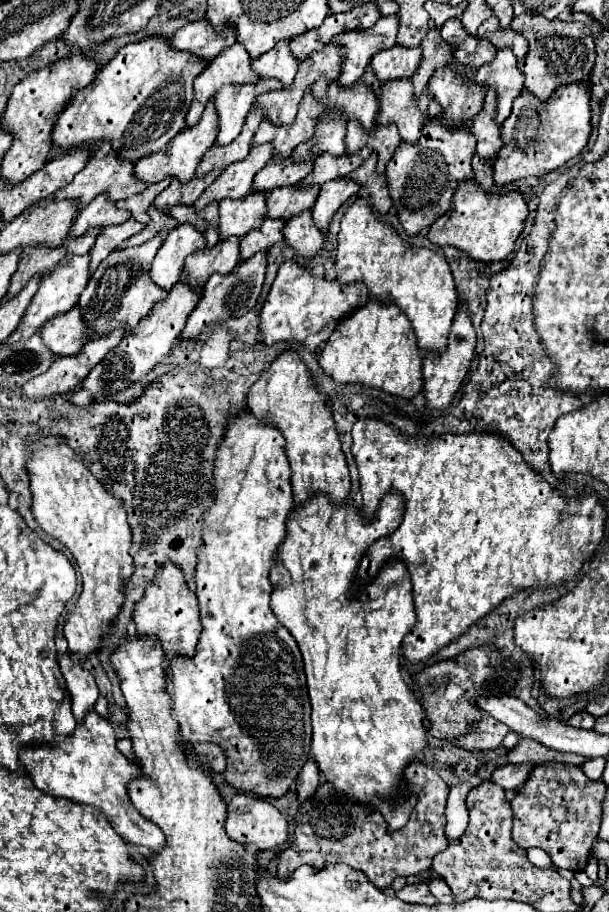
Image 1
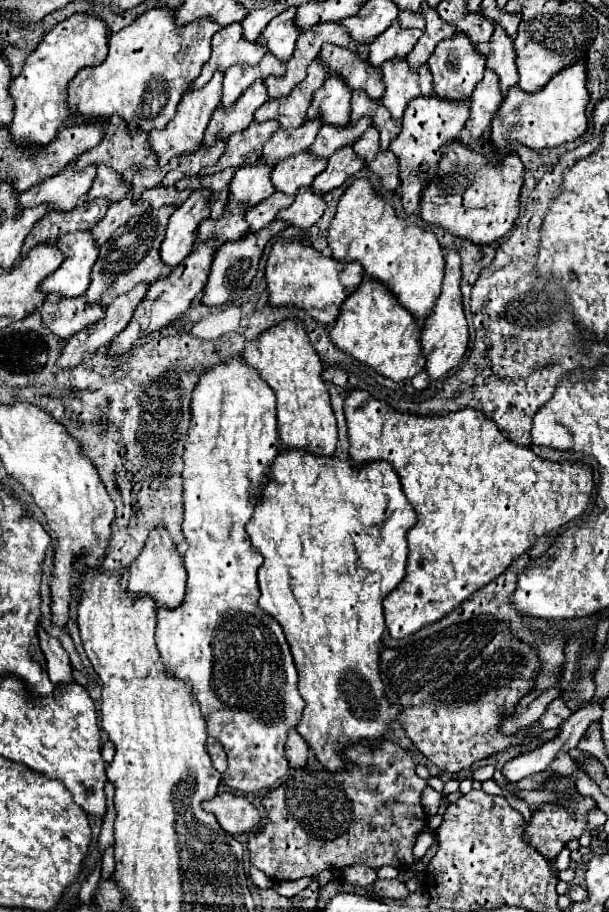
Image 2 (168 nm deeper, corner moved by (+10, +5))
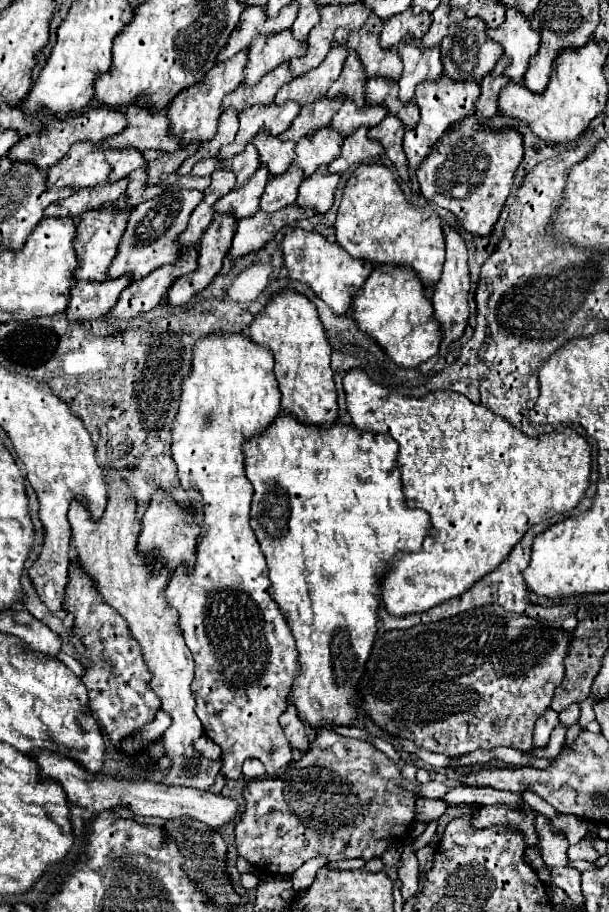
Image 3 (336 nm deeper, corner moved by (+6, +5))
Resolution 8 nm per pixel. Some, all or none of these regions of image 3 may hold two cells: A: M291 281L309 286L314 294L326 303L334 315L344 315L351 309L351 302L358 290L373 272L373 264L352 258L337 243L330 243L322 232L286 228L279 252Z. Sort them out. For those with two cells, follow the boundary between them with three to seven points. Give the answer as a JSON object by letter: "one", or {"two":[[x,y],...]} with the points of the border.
{"A":"one"}

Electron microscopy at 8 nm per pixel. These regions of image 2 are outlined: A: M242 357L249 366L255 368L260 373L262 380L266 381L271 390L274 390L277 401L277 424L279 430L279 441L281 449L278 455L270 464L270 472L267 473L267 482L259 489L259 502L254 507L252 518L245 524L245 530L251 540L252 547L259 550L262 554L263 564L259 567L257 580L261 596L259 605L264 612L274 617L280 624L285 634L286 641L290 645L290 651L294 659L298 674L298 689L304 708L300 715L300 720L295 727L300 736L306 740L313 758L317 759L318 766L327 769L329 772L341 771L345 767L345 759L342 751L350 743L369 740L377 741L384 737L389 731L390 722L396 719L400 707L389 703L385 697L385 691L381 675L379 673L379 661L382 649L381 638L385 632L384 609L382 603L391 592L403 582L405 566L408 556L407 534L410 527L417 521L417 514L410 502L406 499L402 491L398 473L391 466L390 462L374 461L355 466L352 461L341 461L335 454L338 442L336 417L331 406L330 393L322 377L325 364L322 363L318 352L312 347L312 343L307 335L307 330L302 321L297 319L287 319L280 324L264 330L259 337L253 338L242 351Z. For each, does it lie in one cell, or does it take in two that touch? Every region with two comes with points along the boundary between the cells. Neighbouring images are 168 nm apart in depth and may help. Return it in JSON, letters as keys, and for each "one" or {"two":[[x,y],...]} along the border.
{"A":{"two":[[281,447],[307,448],[318,455],[335,454]]}}

